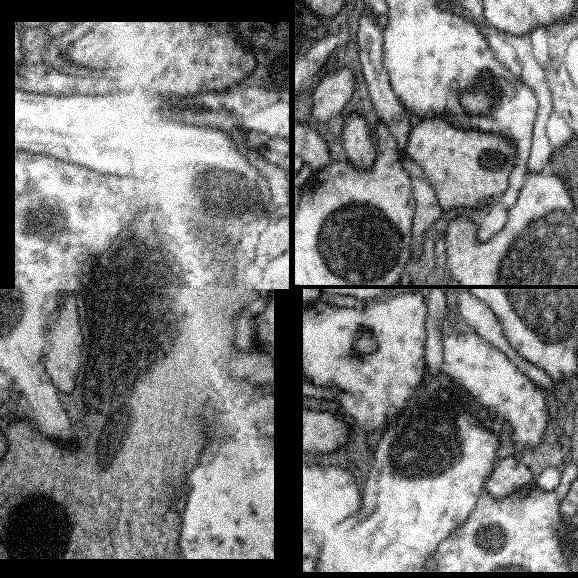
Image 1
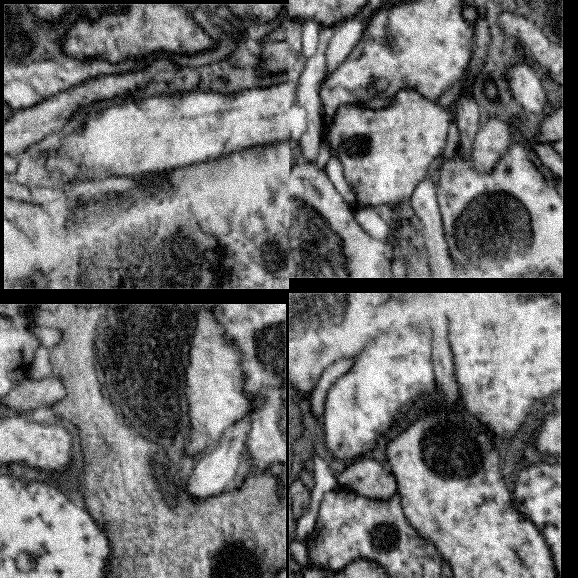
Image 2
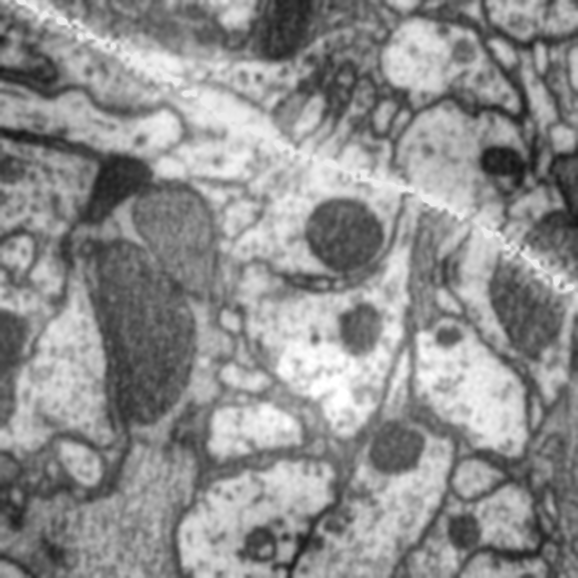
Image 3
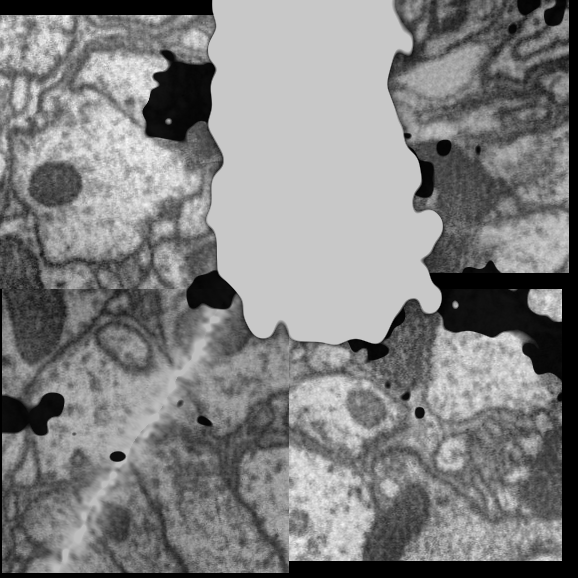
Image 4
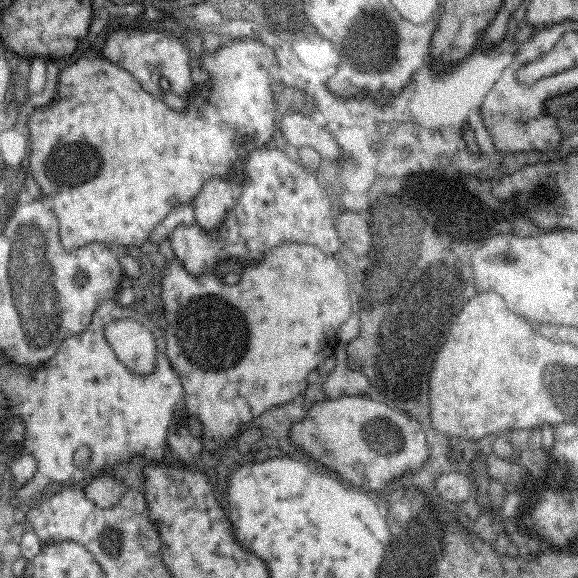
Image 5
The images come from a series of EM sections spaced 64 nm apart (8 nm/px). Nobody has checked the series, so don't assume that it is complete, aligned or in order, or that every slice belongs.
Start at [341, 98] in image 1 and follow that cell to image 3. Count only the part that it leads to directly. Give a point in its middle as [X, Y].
[314, 110]

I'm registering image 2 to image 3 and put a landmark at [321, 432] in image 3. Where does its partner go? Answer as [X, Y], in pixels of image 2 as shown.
[528, 437]

